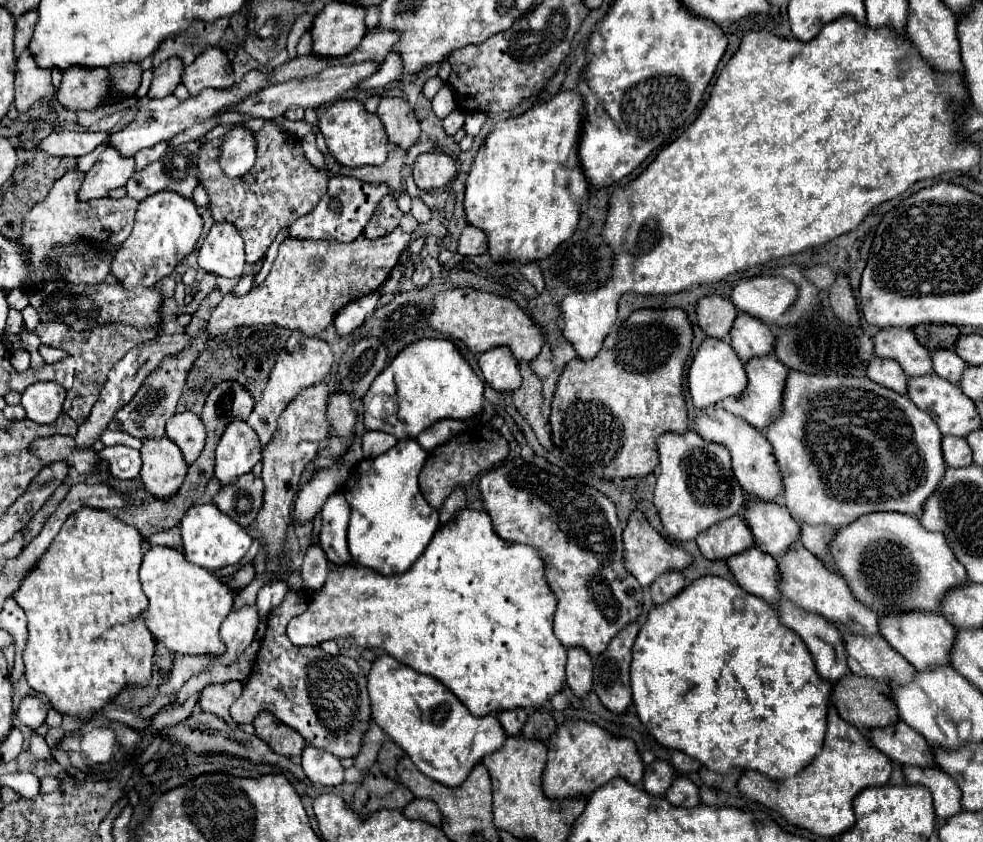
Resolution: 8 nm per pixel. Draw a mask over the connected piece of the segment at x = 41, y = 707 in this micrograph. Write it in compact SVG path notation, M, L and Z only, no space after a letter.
M25 695L25 697L21 697L21 701L19 701L19 707L17 707L17 711L15 711L15 717L17 717L23 725L27 725L27 727L31 727L31 729L37 729L37 727L45 721L47 709L49 709L49 705L47 705L45 701L41 701L39 697L35 697L35 695Z

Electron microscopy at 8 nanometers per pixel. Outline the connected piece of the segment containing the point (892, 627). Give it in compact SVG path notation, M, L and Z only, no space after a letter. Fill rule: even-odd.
M909 613L907 617L895 617L895 621L879 621L881 635L887 643L901 653L915 669L929 671L935 667L949 667L951 665L951 649L955 643L955 629L943 615L931 613Z

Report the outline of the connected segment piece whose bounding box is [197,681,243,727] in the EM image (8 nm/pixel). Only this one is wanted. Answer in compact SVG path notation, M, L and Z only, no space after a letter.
M229 681L229 683L219 683L219 685L209 685L199 693L199 707L201 711L213 713L221 717L227 725L237 727L237 723L231 719L229 709L231 705L239 699L239 693L243 691L243 683L239 681Z

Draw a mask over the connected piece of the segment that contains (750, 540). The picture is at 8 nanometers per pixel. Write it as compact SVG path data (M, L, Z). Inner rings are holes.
M735 515L731 521L723 521L723 525L715 525L707 529L707 533L701 533L697 545L707 559L727 561L729 557L755 547L755 537L747 521L741 515Z

